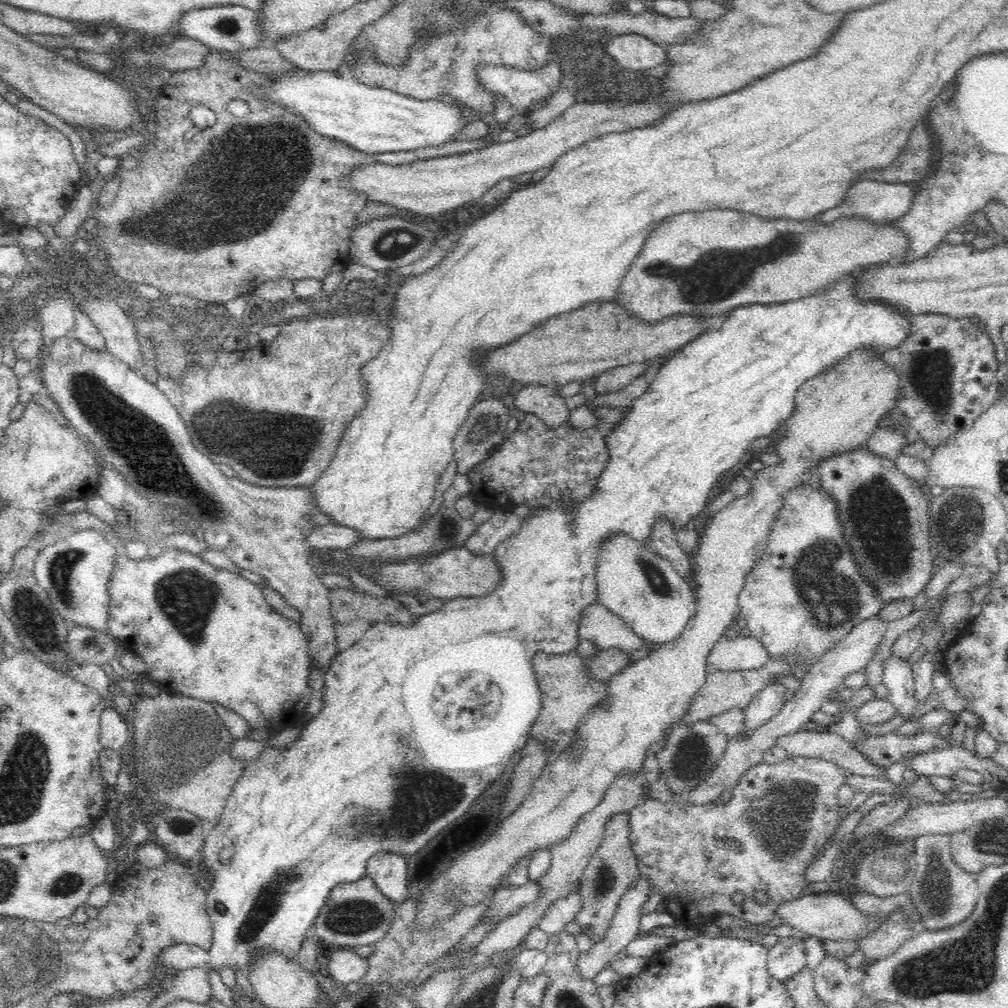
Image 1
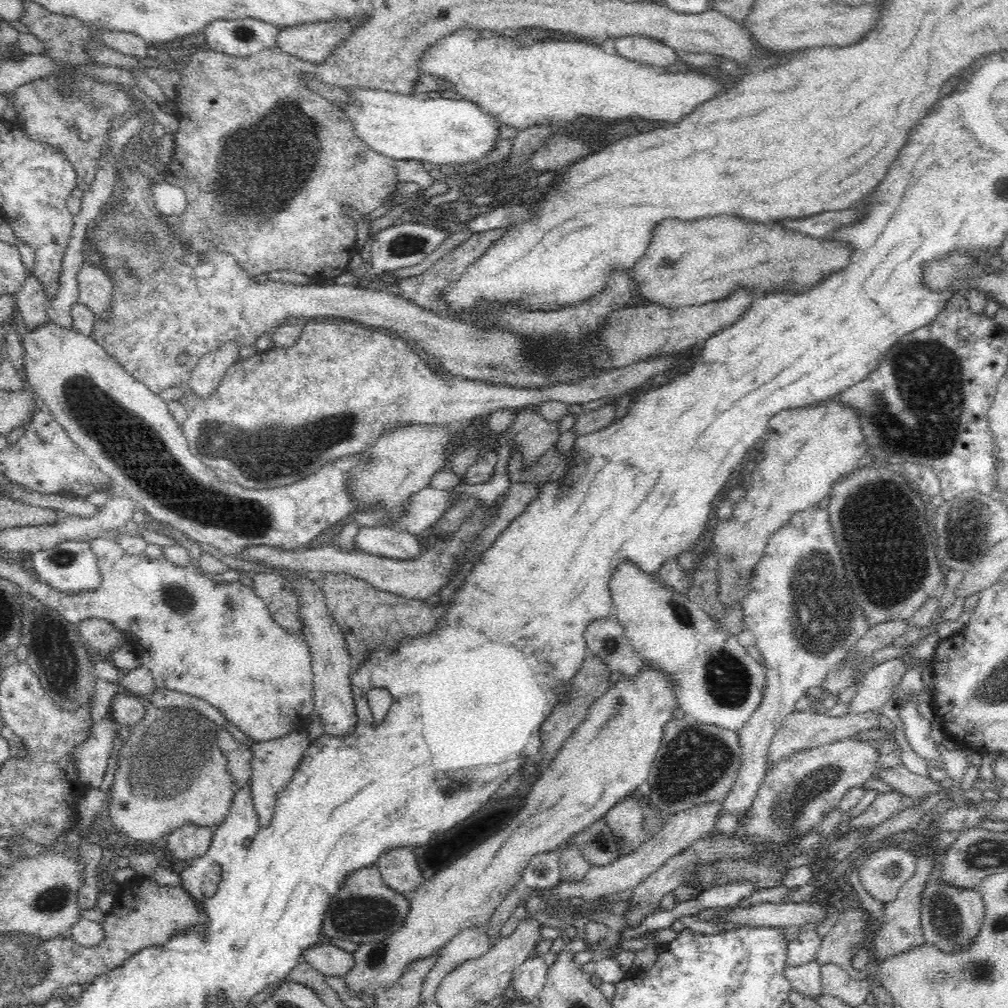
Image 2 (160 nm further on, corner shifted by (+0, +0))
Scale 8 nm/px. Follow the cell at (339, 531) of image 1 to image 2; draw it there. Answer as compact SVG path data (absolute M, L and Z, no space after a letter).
M362 526L354 543L360 552L398 560L412 560L423 550L417 535L393 527Z

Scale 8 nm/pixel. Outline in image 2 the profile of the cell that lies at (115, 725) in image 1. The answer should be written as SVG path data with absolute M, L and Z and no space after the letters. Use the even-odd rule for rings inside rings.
M107 713L91 729L88 740L84 744L76 746L73 752L73 760L75 760L80 780L84 781L84 784L90 788L98 788L102 784L110 751L116 740L117 728L118 724L113 720L110 713ZM105 717L110 717L113 722L107 721Z

